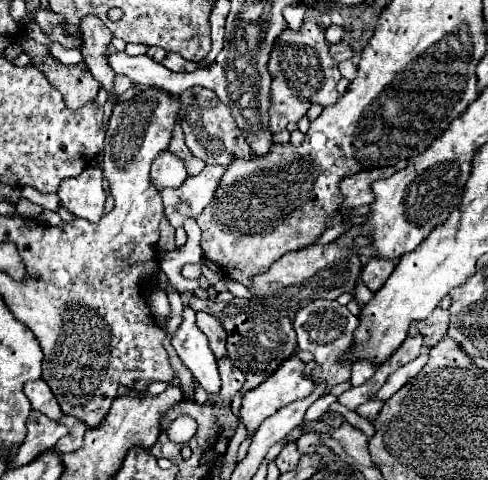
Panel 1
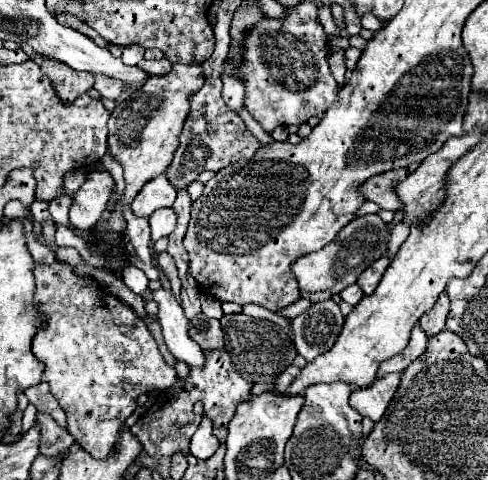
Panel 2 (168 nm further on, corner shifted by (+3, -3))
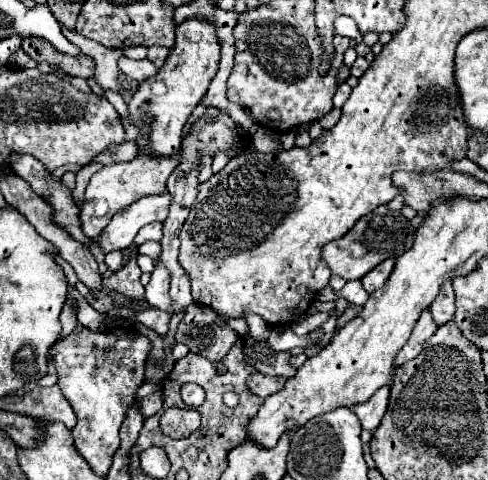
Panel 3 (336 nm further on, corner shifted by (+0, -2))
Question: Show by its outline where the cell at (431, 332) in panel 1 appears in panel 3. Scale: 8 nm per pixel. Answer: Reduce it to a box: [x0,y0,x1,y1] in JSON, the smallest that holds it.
[430,280,454,326]

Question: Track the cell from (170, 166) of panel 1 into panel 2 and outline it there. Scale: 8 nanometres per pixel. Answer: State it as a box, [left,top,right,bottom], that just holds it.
[131,173,177,217]

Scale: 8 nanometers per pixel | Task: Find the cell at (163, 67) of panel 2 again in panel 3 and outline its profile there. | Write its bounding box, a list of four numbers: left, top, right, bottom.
[118,56,158,82]

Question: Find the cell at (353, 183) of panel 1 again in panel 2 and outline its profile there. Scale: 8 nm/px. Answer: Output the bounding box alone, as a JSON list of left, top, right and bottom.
[359,169,407,211]

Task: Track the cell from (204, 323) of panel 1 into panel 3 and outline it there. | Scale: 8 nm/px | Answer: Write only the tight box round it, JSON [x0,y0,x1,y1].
[176,304,238,362]

